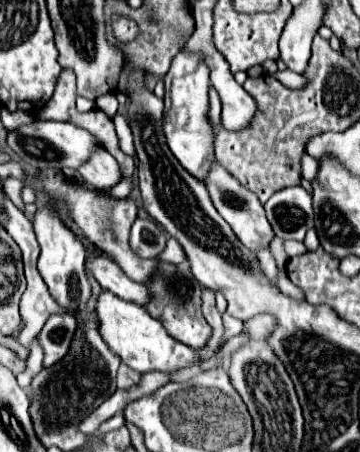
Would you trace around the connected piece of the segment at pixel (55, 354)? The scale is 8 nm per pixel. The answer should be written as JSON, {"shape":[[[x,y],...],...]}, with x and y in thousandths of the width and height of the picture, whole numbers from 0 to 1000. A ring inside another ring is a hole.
{"shape":[[[150,695],[133,704],[133,712],[122,717],[106,752],[122,770],[122,810],[139,814],[150,810],[161,796],[172,796],[183,788],[183,779],[194,774],[206,735],[211,735],[211,704],[194,695]]]}

